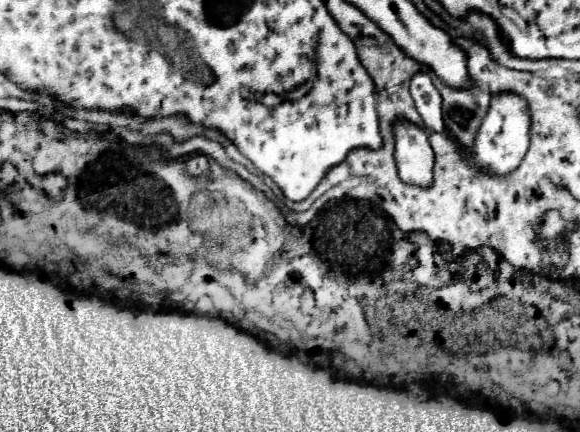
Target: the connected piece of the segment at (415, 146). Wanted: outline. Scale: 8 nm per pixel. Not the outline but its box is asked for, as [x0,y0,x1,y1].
[392,118,434,186]

